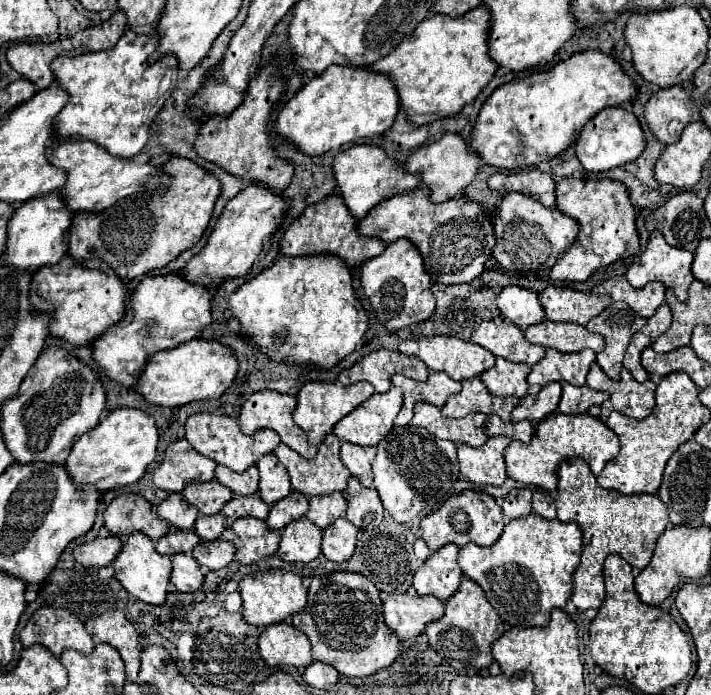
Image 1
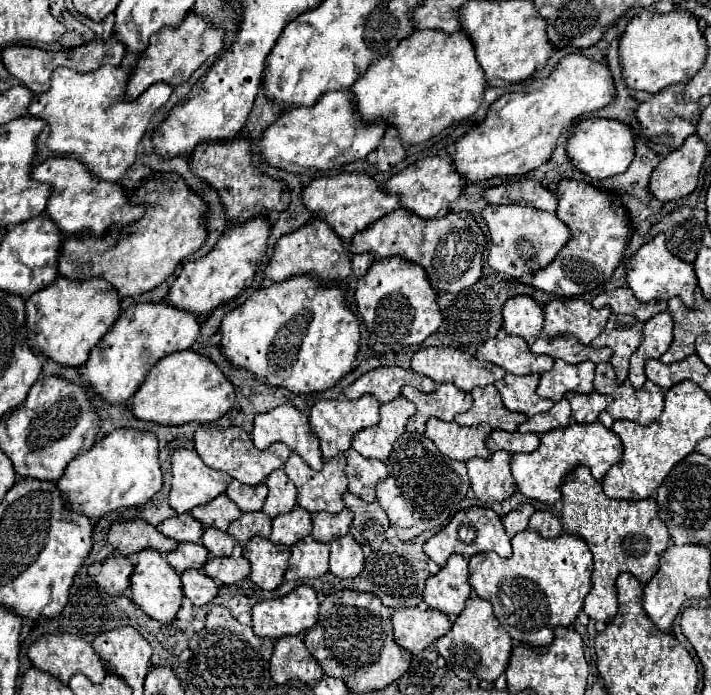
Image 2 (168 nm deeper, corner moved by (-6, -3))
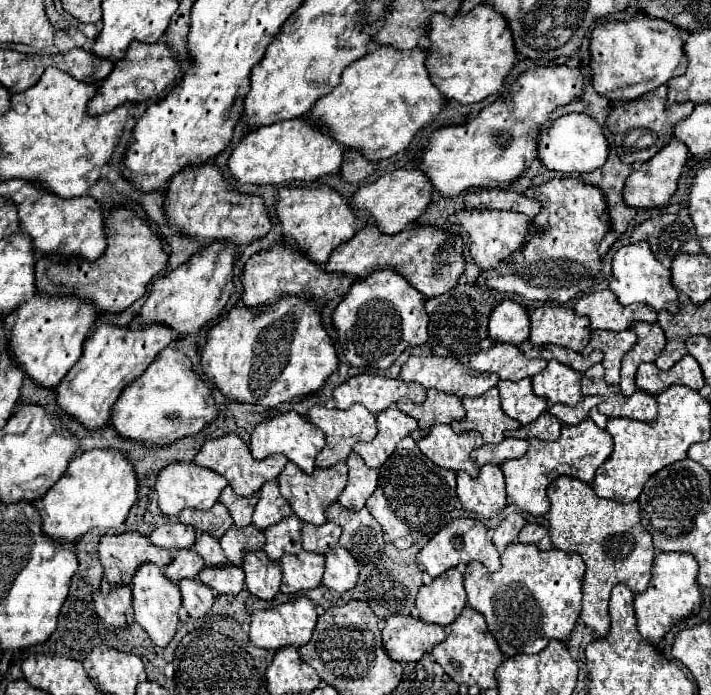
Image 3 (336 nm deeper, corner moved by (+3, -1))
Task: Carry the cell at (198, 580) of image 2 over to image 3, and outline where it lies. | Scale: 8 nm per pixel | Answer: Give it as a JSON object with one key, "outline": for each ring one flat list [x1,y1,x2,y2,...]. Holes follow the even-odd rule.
{"outline":[[188,579,188,581,180,581,180,591,182,591,182,605,188,611,190,617,200,619,206,617,216,601,216,593,202,585,202,581,198,579]]}

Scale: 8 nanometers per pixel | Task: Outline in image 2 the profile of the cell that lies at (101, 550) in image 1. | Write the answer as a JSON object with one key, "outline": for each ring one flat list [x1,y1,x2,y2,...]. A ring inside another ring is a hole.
{"outline":[[115,553,109,555,101,563,89,565,89,575,109,595,121,595,121,593,125,593,125,589,129,585,129,575,131,573,133,573,133,563,129,561,129,557,115,555]]}

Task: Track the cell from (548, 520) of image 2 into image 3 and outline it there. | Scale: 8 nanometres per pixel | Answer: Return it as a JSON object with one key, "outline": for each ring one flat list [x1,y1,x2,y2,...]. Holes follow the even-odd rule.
{"outline":[[526,523,524,529,520,531,518,541,526,543,526,545,536,545,538,549,550,549,552,547,548,529,544,525,538,525,538,523]]}

